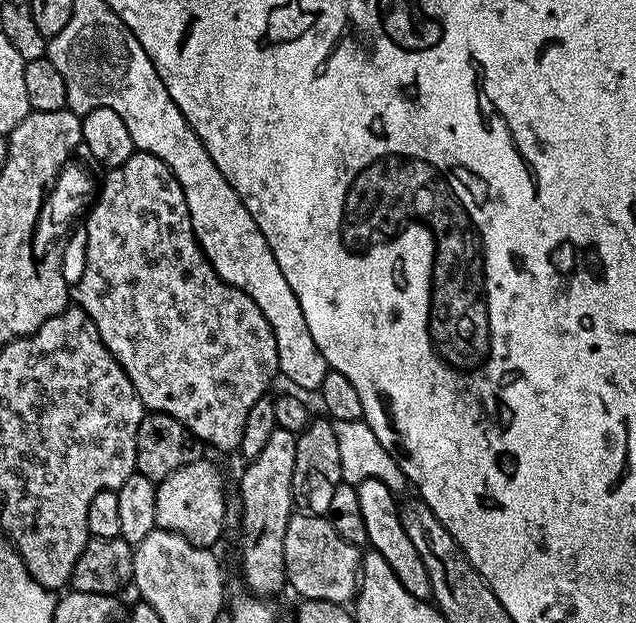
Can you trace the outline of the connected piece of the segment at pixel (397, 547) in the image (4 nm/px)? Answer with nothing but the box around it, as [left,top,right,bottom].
[357,483,432,601]

